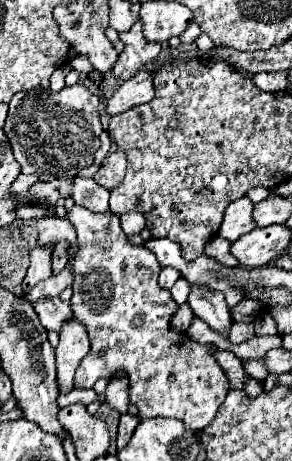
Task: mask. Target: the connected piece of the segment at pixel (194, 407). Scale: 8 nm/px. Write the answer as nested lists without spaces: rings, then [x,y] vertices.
[[[73,206],[69,212],[67,212],[67,220],[75,226],[75,232],[77,232],[77,242],[79,242],[79,252],[77,256],[73,258],[73,274],[75,274],[75,282],[73,282],[73,298],[71,298],[71,308],[73,308],[73,314],[75,318],[87,328],[87,334],[89,334],[89,340],[91,340],[91,350],[89,354],[81,360],[77,372],[75,372],[75,388],[93,388],[93,384],[101,378],[111,378],[115,376],[119,370],[125,372],[129,376],[129,384],[131,384],[131,402],[139,408],[139,416],[141,418],[157,418],[157,416],[165,416],[165,418],[177,418],[185,424],[185,430],[203,430],[215,416],[217,408],[223,404],[227,392],[229,392],[229,384],[227,384],[227,376],[223,372],[223,368],[219,366],[219,362],[215,360],[215,346],[213,344],[199,344],[199,342],[193,342],[185,332],[177,332],[171,328],[171,316],[177,312],[177,304],[175,300],[171,298],[171,292],[161,288],[157,284],[157,276],[161,272],[161,264],[157,264],[157,256],[153,256],[153,252],[145,246],[135,246],[131,240],[127,240],[123,228],[121,228],[121,222],[119,218],[113,214],[113,212],[91,212],[83,206]]]

